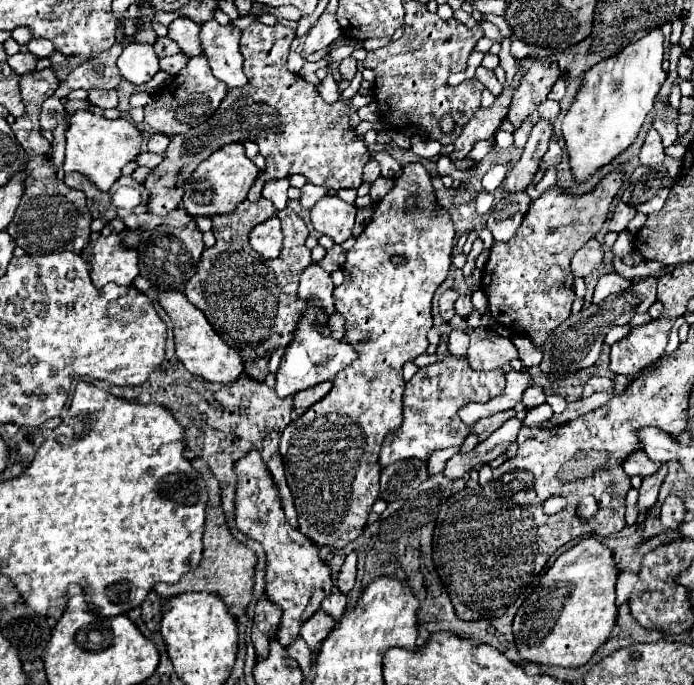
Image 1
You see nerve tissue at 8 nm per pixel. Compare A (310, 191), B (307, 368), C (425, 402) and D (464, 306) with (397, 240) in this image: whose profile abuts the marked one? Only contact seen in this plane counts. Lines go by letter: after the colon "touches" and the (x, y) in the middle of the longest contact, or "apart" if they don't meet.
A: apart
B: touches (352, 361)
C: touches (397, 428)
D: apart

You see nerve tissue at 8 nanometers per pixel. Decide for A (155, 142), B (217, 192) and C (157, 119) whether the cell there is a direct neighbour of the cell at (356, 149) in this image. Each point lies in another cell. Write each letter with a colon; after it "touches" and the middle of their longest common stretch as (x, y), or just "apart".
A: touches (168, 144)
B: touches (198, 166)
C: touches (205, 120)

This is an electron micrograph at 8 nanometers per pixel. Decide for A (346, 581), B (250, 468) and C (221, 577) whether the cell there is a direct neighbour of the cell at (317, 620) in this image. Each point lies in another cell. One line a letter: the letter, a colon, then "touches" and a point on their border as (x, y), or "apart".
A: apart
B: touches (306, 621)
C: apart

